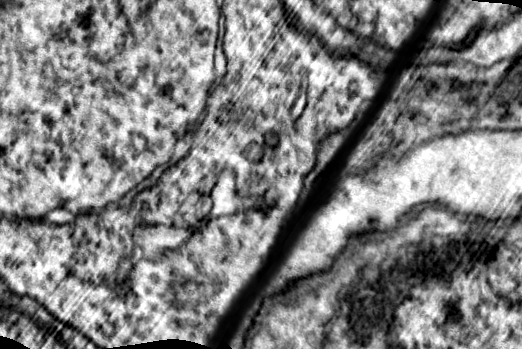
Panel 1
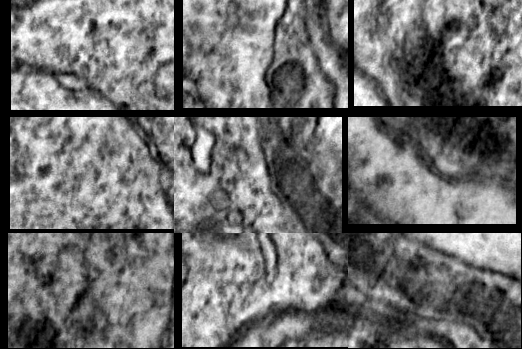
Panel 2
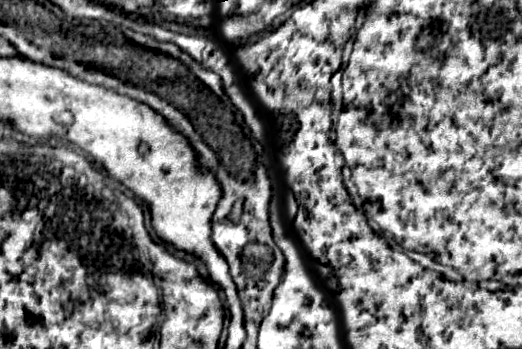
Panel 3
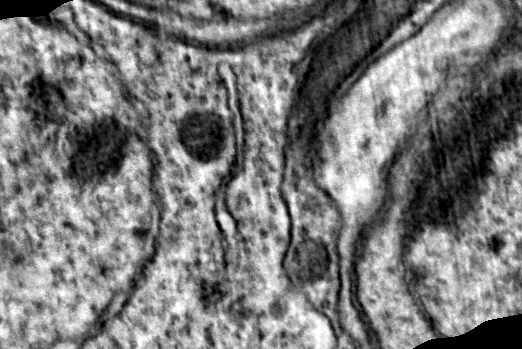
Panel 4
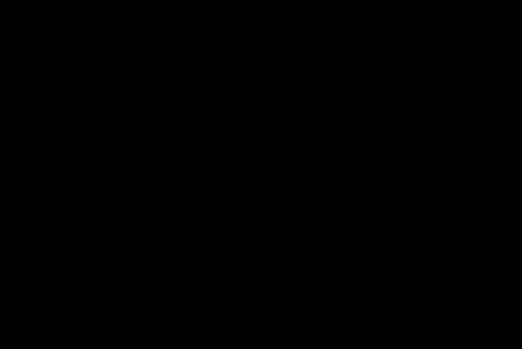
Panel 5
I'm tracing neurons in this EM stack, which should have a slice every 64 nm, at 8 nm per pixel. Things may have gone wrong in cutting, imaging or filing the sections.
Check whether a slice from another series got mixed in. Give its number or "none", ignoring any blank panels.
none

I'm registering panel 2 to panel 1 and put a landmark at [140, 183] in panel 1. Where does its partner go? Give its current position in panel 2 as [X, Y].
[140, 135]

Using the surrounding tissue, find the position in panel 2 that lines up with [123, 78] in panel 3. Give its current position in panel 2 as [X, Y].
[414, 259]

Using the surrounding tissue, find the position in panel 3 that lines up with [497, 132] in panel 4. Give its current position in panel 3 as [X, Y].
[28, 203]

